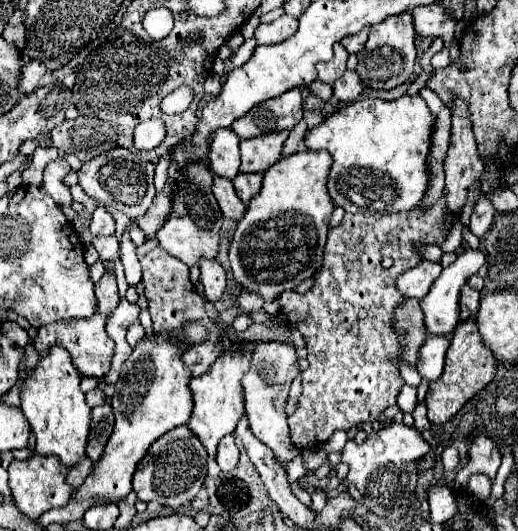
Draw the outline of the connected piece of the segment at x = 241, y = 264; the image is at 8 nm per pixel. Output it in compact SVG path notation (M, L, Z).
M302 150L280 158L264 172L262 190L250 200L230 246L232 274L244 290L262 294L270 302L280 292L294 290L322 266L322 252L334 212L326 188L330 166L332 156L328 152Z

